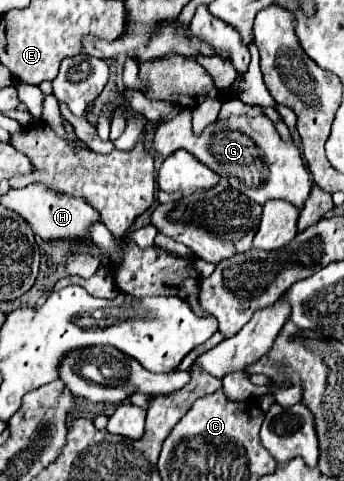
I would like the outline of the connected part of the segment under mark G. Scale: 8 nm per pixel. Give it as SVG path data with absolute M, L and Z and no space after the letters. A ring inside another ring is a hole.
M185 108L173 120L157 126L155 148L163 158L181 148L191 152L199 162L207 164L207 168L227 178L231 188L243 192L257 204L281 198L295 204L297 208L303 208L311 192L311 174L301 158L299 148L293 144L293 140L283 140L277 134L273 122L265 116L229 116L225 120L217 118L201 132L201 136L195 136L191 128L191 110Z

